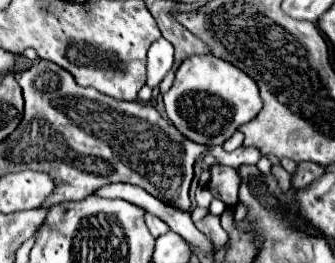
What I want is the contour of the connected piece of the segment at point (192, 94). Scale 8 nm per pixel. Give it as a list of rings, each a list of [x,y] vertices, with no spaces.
[[[209,54],[191,56],[179,66],[175,72],[175,82],[163,96],[163,102],[167,118],[181,134],[207,146],[223,144],[241,124],[253,120],[261,110],[257,84],[233,64]]]

